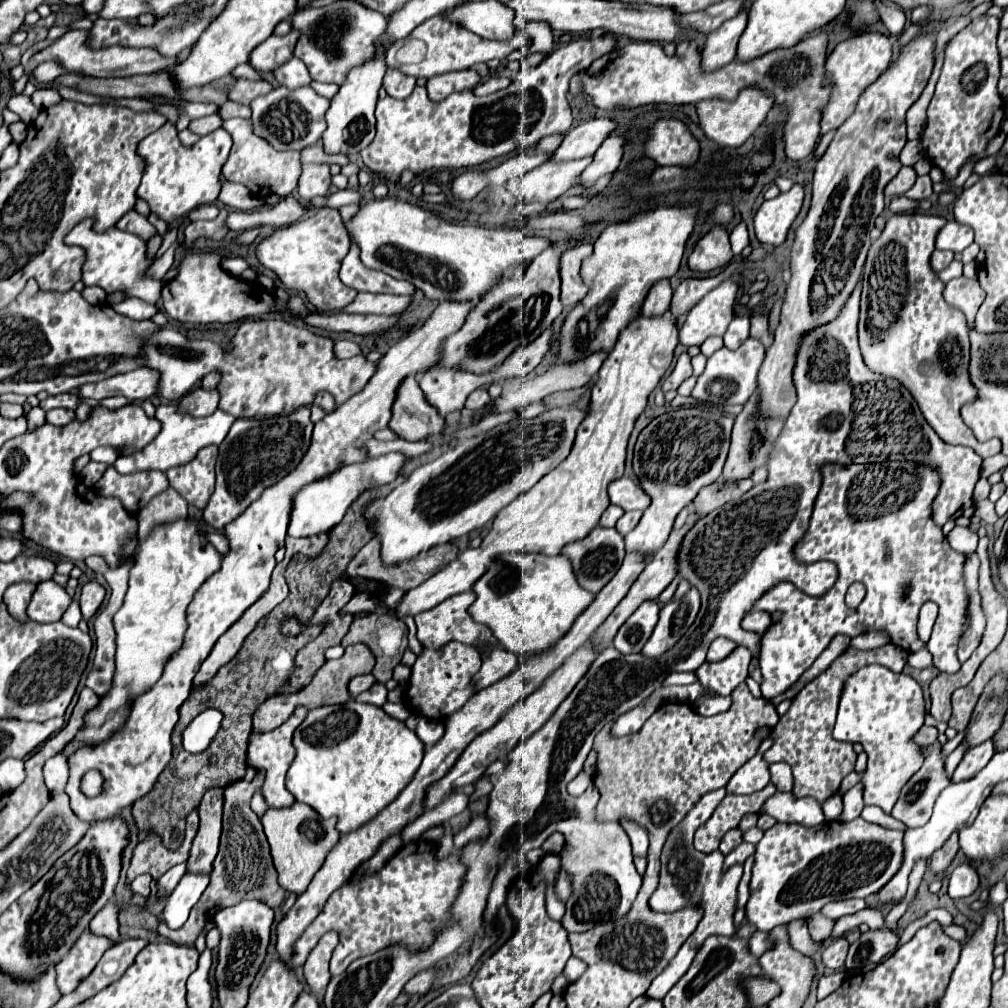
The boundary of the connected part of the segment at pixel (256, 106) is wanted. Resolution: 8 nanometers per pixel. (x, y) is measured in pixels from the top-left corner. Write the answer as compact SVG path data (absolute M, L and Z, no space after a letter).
M276 86L272 92L252 100L250 104L252 132L256 132L256 136L272 144L276 150L304 150L306 146L318 142L318 138L322 136L326 128L324 122L326 106L328 106L326 98L318 96L310 86L294 88L294 90Z

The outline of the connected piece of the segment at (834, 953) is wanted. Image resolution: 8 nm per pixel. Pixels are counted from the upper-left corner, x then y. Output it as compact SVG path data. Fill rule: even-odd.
M834 938L830 940L824 948L822 948L822 964L828 970L842 970L844 968L844 960L846 960L846 952L848 952L848 940L842 938Z

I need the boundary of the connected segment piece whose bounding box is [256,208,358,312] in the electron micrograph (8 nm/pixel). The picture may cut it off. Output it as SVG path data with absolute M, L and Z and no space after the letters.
M320 208L312 216L298 220L296 224L278 228L256 248L260 264L272 270L288 290L302 292L308 302L320 312L342 310L356 298L356 290L340 282L338 270L344 256L350 250L348 234L336 208Z

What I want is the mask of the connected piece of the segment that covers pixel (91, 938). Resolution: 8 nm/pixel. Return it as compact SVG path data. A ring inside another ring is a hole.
M90 930L82 932L80 938L76 940L76 944L70 948L68 956L64 956L64 960L60 960L60 964L56 964L56 974L58 974L58 976L56 976L56 984L58 984L60 994L74 992L76 986L80 984L80 980L84 980L84 976L88 976L88 972L92 972L92 968L98 964L98 960L102 958L102 954L104 954L108 948L112 948L114 944L118 944L118 942L108 940L108 938L104 938L104 936L96 936L96 934L92 934Z

